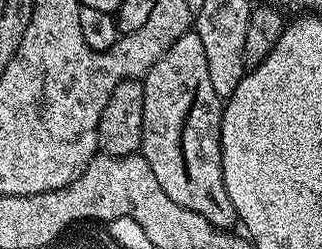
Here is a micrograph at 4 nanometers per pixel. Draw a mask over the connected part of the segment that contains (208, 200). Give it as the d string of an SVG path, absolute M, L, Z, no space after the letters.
M187 32L179 36L176 44L172 44L172 48L164 52L160 61L153 63L147 69L146 77L142 82L142 91L144 92L144 136L140 153L152 168L156 180L160 180L160 188L164 188L164 192L168 192L170 199L180 204L180 208L188 208L204 216L204 220L208 220L208 224L212 224L219 232L229 231L230 225L238 222L238 213L232 200L228 200L228 188L224 188L224 172L222 171L222 107L224 102L219 98L216 88L212 88L212 80L208 80L208 59L204 57L204 44L200 44L200 36L196 32Z

